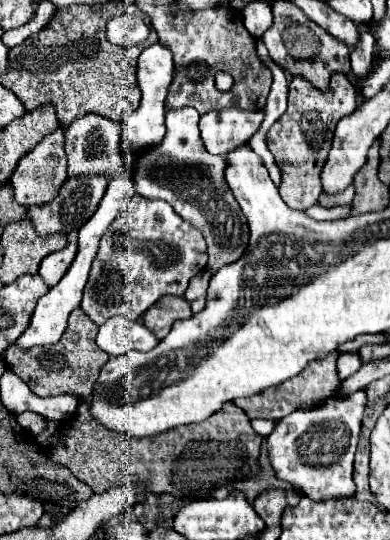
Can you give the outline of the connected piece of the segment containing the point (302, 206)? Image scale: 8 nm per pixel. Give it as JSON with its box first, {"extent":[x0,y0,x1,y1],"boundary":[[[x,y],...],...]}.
{"extent":[268,74,356,210],"boundary":[[[332,74],[328,92],[316,90],[302,78],[292,78],[288,88],[288,110],[268,130],[268,150],[274,154],[274,160],[282,172],[282,200],[294,210],[306,210],[314,206],[322,194],[320,186],[316,186],[316,182],[320,182],[318,174],[322,166],[318,164],[318,150],[328,150],[336,122],[356,110],[356,90],[352,80],[344,74]]]}

